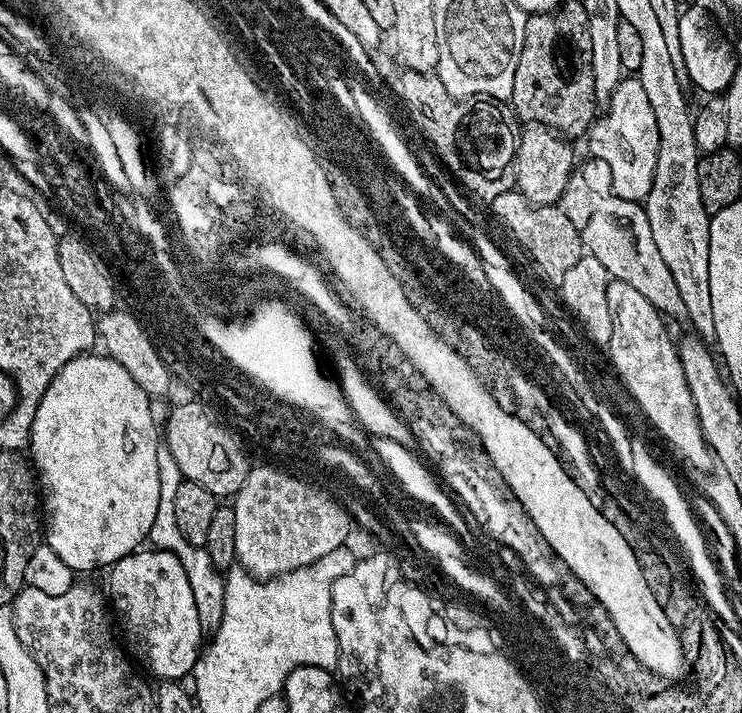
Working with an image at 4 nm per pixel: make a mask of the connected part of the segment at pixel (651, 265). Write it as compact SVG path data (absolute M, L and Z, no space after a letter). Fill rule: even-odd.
M588 158L581 168L579 165L573 171L562 197L562 207L566 218L570 218L578 230L585 253L598 258L598 262L606 266L611 279L626 282L634 286L634 290L646 294L646 302L653 304L669 321L685 319L686 306L682 303L682 294L678 294L674 274L670 274L662 254L658 254L658 245L654 243L650 218L646 218L643 203L618 198L618 194L614 194L610 166L606 166L606 162Z

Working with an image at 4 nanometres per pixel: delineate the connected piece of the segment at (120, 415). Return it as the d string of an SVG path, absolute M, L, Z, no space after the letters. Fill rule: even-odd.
M85 354L83 356L76 356L70 362L66 362L66 366L62 366L62 370L58 370L58 374L54 374L54 378L50 382L50 386L46 390L46 394L40 396L38 402L38 414L34 414L34 426L32 427L32 442L30 445L30 460L34 465L35 475L38 477L39 487L42 489L42 512L46 517L46 542L54 550L54 554L58 554L58 558L62 558L62 562L66 562L66 566L70 566L73 573L80 574L80 572L92 572L95 568L101 568L101 570L107 569L109 566L116 564L123 556L130 556L133 552L137 551L141 547L140 543L145 543L148 540L150 534L150 526L154 526L154 514L158 512L158 498L160 497L160 491L158 490L158 450L162 446L162 436L158 431L158 424L156 428L156 420L152 417L152 404L153 401L150 397L143 392L142 386L138 384L127 373L127 370L123 368L117 361L111 359L107 354L99 354L100 356L92 356L93 354Z

